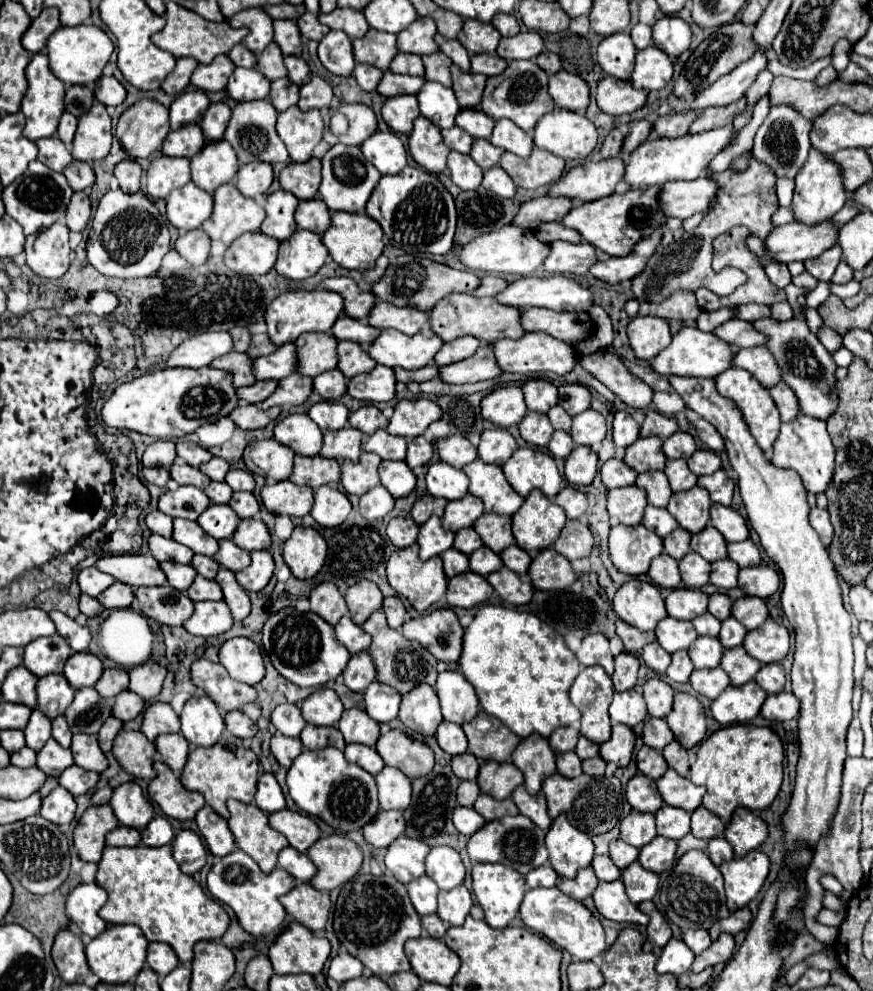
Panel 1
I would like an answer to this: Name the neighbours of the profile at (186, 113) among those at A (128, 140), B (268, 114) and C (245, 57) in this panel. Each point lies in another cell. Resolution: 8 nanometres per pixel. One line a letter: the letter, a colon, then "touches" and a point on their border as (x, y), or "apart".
A: touches (168, 118)
B: apart
C: apart

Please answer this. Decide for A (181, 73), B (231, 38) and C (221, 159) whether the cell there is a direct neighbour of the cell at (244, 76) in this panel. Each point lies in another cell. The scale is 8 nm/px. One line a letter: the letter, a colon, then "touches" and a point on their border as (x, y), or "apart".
A: apart
B: apart
C: apart

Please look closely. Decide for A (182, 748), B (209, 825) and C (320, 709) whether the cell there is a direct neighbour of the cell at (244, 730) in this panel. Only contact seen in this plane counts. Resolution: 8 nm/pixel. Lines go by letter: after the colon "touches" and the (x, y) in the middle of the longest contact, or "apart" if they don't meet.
A: apart
B: apart
C: apart

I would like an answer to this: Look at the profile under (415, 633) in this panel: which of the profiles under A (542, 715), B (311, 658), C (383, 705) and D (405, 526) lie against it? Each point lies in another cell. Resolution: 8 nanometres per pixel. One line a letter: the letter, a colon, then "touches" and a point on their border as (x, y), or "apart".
A: touches (462, 646)
B: apart
C: apart
D: apart

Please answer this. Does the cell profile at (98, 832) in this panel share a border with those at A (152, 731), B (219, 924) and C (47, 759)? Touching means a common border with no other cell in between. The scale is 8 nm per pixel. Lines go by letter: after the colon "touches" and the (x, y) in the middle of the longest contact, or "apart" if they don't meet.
A: apart
B: touches (101, 853)
C: apart

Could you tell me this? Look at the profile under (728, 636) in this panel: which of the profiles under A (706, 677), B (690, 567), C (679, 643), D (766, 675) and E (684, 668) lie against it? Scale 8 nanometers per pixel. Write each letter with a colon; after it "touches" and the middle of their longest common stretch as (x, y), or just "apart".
A: apart
B: apart
C: apart
D: apart
E: apart

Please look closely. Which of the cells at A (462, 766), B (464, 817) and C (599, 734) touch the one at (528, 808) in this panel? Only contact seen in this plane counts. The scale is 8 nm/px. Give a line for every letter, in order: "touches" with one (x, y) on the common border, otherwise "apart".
A: apart
B: apart
C: apart

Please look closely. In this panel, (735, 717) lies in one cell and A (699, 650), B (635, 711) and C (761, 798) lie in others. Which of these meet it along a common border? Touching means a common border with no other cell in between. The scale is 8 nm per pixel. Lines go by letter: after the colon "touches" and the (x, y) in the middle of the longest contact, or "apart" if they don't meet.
A: apart
B: apart
C: touches (735, 724)

